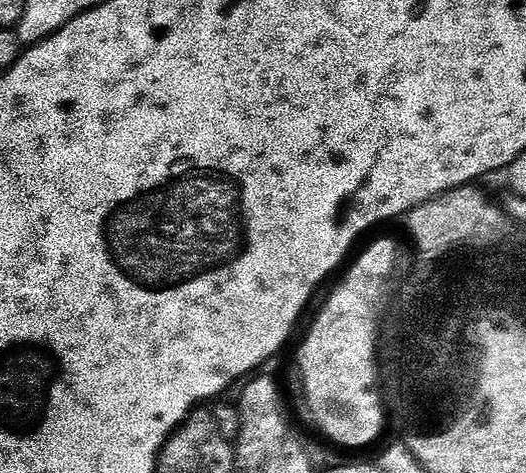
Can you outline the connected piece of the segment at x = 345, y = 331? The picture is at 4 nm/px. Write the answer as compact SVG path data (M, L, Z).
M379 238L355 263L350 263L351 271L343 278L343 283L332 292L327 298L327 303L323 306L323 311L315 318L315 323L311 326L311 331L307 334L307 339L303 342L303 347L299 350L299 370L303 373L303 390L307 393L307 402L311 405L311 414L319 421L319 426L323 429L323 434L327 438L332 438L339 446L367 446L370 442L375 442L379 438L379 433L385 426L385 398L381 393L381 366L375 363L375 353L379 350L379 305L383 302L383 289L387 286L387 281L391 278L391 273L395 270L395 265L399 262L399 246L391 238Z

